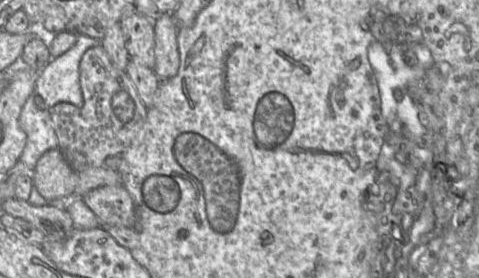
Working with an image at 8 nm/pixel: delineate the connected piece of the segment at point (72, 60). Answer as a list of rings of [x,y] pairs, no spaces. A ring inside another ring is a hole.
[[[78,35],[75,45],[59,57],[52,58],[38,76],[34,91],[26,100],[20,116],[19,125],[27,136],[26,145],[20,156],[31,173],[39,158],[48,150],[58,147],[58,138],[53,127],[50,109],[59,102],[68,102],[82,107],[84,99],[80,86],[80,61],[84,53],[91,47],[101,44],[101,40],[87,35]]]

